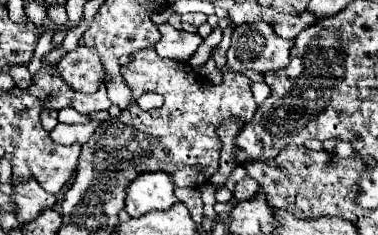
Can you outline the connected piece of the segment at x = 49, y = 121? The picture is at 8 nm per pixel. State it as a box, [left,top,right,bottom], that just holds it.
[40,110,58,132]

